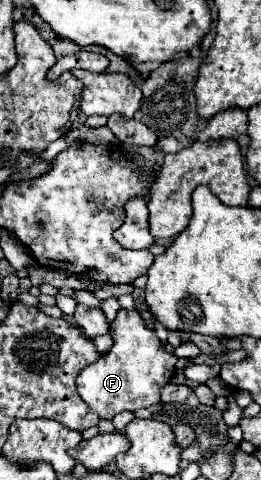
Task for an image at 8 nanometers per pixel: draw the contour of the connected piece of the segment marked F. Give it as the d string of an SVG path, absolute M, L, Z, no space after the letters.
M120 310L116 320L110 324L110 336L114 338L112 350L102 354L98 362L84 368L76 378L80 398L106 420L112 420L124 410L136 412L138 408L158 404L160 390L174 376L178 362L172 352L164 350L156 332L146 328L138 310Z

